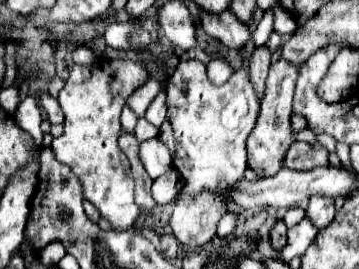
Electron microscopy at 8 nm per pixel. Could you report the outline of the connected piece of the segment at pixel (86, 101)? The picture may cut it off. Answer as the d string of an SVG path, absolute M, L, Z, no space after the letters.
M97 58L93 64L69 66L69 78L59 92L59 104L65 114L63 134L51 142L55 158L67 164L81 180L83 198L89 200L113 230L127 230L135 224L141 210L133 200L133 176L129 174L129 160L119 156L117 138L121 134L121 108L125 100L149 80L147 70L133 60Z

